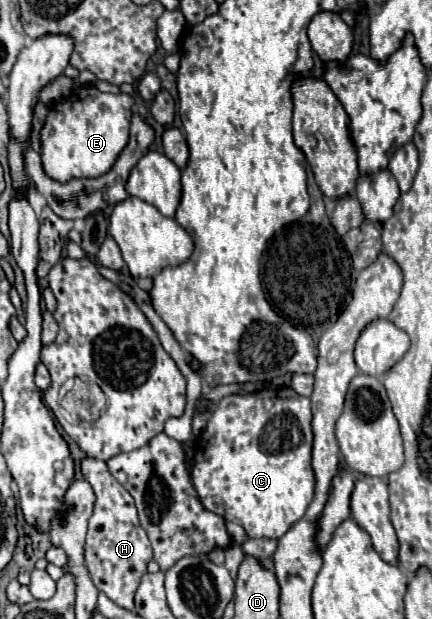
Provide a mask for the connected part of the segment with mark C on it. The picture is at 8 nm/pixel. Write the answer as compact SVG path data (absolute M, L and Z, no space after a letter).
M282 387L276 391L262 389L250 395L224 397L194 445L190 471L202 505L208 511L224 517L226 521L242 525L250 539L280 539L288 531L288 527L304 515L314 497L314 471L310 465L310 419L310 399L294 393L290 387Z

